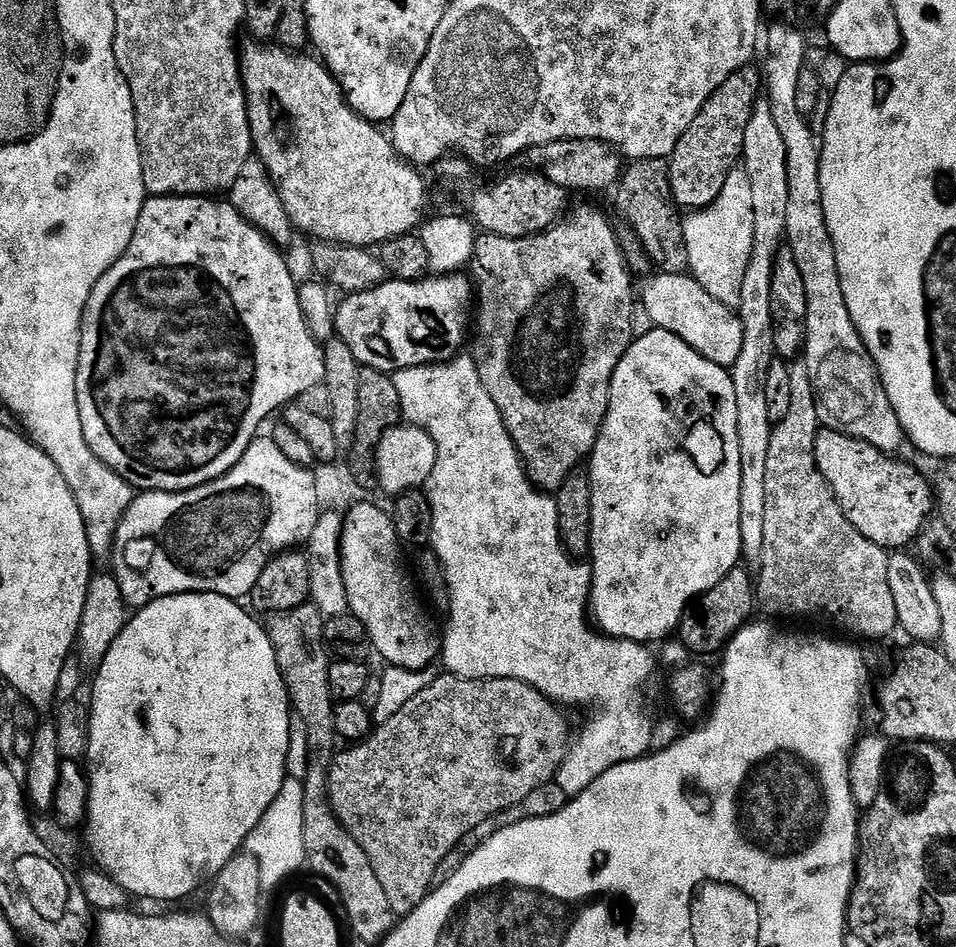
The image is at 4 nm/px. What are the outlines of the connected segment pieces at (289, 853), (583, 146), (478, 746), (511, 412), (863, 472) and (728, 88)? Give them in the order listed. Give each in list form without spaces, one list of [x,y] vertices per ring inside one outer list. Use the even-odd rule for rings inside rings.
[[[288,777],[266,814],[259,820],[258,826],[248,835],[245,844],[247,853],[254,855],[260,864],[261,890],[264,894],[270,894],[286,878],[307,865],[304,820],[304,781]]]
[[[574,138],[573,140],[555,140],[545,144],[536,144],[523,153],[527,167],[539,172],[559,188],[567,188],[580,192],[604,192],[615,189],[620,183],[621,173],[626,167],[625,157],[619,148],[601,140],[590,138]]]
[[[443,675],[433,684],[425,683],[420,692],[407,702],[404,709],[398,711],[389,721],[381,723],[368,739],[359,741],[355,746],[348,746],[337,760],[331,761],[328,773],[328,795],[332,801],[332,808],[335,809],[336,816],[345,830],[356,839],[358,846],[362,846],[362,850],[366,850],[378,882],[382,882],[382,890],[386,890],[386,898],[390,898],[390,906],[400,918],[411,914],[428,897],[429,892],[433,891],[446,854],[457,848],[466,838],[466,834],[474,830],[474,826],[482,826],[486,818],[504,812],[507,808],[513,808],[515,804],[522,802],[522,798],[526,798],[526,794],[534,794],[538,786],[555,781],[556,772],[568,757],[570,747],[568,720],[560,713],[563,711],[550,697],[539,692],[534,686],[510,678],[467,680],[464,676]]]
[[[580,204],[576,212],[569,211],[562,222],[557,222],[544,232],[535,232],[532,236],[522,238],[506,238],[484,234],[477,239],[476,249],[472,255],[470,265],[470,279],[474,285],[474,339],[471,341],[470,355],[476,361],[476,369],[482,378],[482,386],[494,398],[498,410],[504,419],[506,430],[510,438],[516,443],[520,451],[520,458],[524,462],[524,470],[528,479],[542,492],[555,494],[557,490],[591,457],[600,428],[608,413],[610,390],[614,370],[618,370],[618,362],[632,345],[632,319],[638,316],[638,296],[632,293],[632,276],[628,273],[628,264],[624,261],[624,252],[620,249],[620,240],[612,229],[612,224],[596,208],[588,204]]]
[[[821,430],[816,435],[816,465],[826,478],[842,514],[850,518],[858,534],[862,534],[870,542],[885,550],[900,550],[908,546],[904,544],[911,545],[934,512],[933,485],[929,477],[924,477],[918,469],[911,468],[910,465],[896,459],[900,458],[893,458],[874,446],[841,432]]]
[[[745,66],[739,72],[732,72],[718,90],[708,95],[706,106],[690,122],[686,134],[674,146],[671,156],[667,157],[668,184],[671,194],[676,199],[677,209],[695,210],[705,208],[722,194],[726,178],[737,167],[744,150],[746,122],[754,110],[758,93],[756,93],[756,72],[752,66]]]

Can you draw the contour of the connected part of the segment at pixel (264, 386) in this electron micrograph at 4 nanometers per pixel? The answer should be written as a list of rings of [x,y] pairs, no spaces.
[[[204,194],[148,196],[145,199],[142,206],[142,214],[138,218],[138,226],[134,230],[134,238],[130,238],[130,246],[125,250],[122,259],[114,262],[114,266],[110,266],[110,270],[106,270],[106,274],[102,274],[102,278],[98,278],[98,282],[86,302],[86,310],[80,327],[80,357],[78,358],[78,370],[76,371],[76,397],[78,398],[78,410],[82,418],[82,434],[86,434],[86,442],[90,446],[90,450],[94,450],[96,457],[102,462],[106,462],[106,466],[110,466],[110,470],[117,472],[126,483],[132,485],[133,489],[140,492],[185,492],[191,488],[202,486],[211,480],[218,479],[240,461],[242,454],[246,454],[246,450],[251,446],[252,441],[257,439],[259,432],[256,431],[263,426],[264,419],[275,408],[277,410],[283,409],[285,406],[296,402],[303,391],[312,386],[323,384],[324,375],[326,374],[324,350],[321,342],[312,336],[312,332],[308,327],[308,320],[303,314],[302,306],[299,305],[298,280],[292,277],[292,268],[284,261],[283,254],[285,253],[257,229],[251,221],[244,217],[234,205],[225,202],[223,199],[220,201],[220,198],[209,198]]]

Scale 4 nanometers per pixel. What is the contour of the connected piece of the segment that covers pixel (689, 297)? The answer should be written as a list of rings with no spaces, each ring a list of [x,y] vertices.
[[[660,272],[653,280],[644,284],[642,292],[642,312],[649,316],[655,327],[673,332],[682,342],[686,342],[698,354],[702,354],[710,362],[731,369],[732,364],[742,354],[742,338],[744,327],[739,315],[722,302],[710,298],[706,290],[691,274],[670,274]]]

